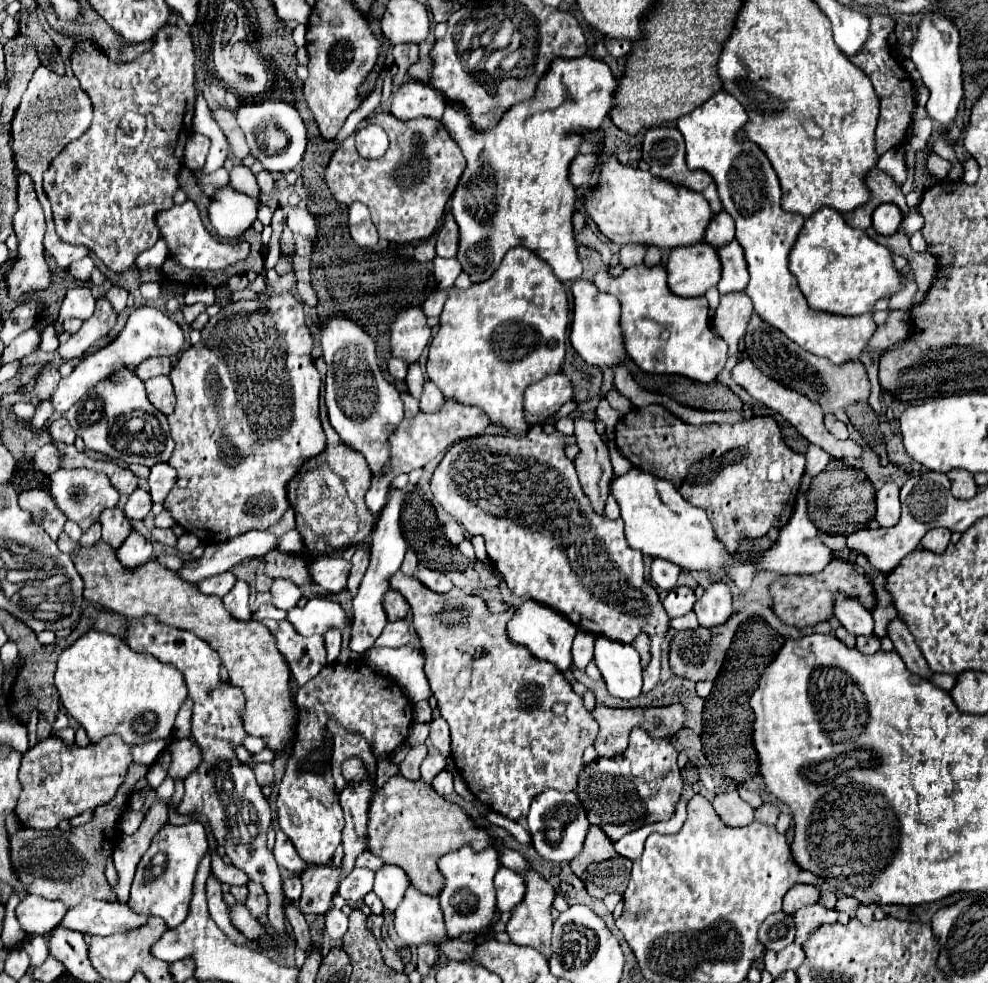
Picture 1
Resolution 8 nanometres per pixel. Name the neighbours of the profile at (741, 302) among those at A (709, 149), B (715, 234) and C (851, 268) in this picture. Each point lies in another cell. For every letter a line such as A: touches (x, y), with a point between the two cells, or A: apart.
A: touches (751, 301)
B: apart
C: apart

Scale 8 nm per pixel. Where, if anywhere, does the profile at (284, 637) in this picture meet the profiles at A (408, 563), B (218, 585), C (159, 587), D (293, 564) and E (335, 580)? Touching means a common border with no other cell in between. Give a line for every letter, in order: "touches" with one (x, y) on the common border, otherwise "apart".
A: apart
B: apart
C: touches (279, 651)
D: apart
E: apart

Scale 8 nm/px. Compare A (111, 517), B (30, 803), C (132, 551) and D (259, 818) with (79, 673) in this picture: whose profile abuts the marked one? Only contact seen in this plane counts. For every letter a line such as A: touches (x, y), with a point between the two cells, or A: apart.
A: apart
B: touches (113, 734)
C: apart
D: touches (158, 660)

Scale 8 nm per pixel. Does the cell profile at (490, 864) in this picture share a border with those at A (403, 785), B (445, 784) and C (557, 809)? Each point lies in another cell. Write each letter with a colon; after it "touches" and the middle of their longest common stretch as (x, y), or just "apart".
A: touches (452, 851)
B: apart
C: apart

